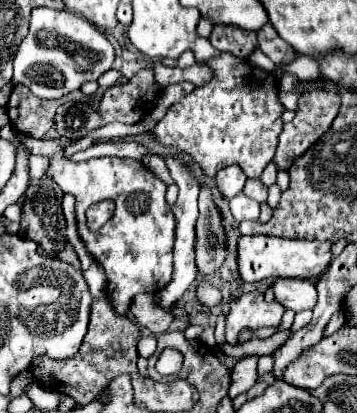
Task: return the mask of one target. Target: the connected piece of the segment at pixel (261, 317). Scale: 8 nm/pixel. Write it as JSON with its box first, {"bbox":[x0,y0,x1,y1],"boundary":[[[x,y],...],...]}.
{"bbox":[227,291,285,345],"boundary":[[[251,291],[243,293],[241,297],[235,297],[229,301],[229,313],[227,313],[227,343],[235,345],[237,335],[243,327],[247,329],[261,329],[261,327],[275,327],[281,323],[281,317],[285,313],[285,307],[279,301],[267,303],[263,293]]]}

